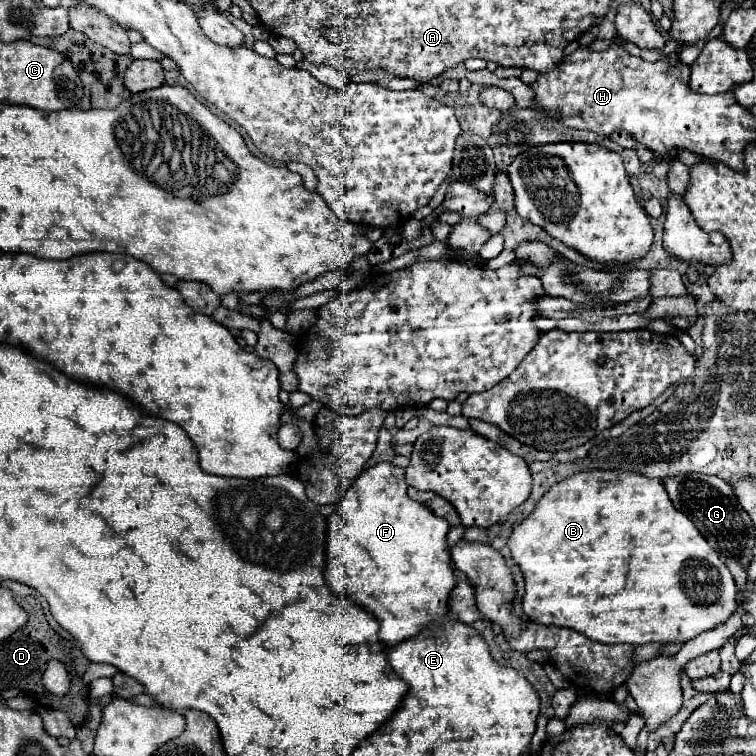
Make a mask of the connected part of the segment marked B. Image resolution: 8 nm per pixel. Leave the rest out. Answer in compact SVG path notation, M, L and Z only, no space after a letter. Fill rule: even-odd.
M578 472L568 476L566 480L554 484L534 506L534 510L514 526L512 534L508 536L508 548L512 552L512 560L520 566L524 578L524 596L522 596L522 610L524 614L538 624L544 626L564 626L572 628L590 640L602 644L648 644L648 642L686 642L694 636L702 634L724 622L736 610L736 584L730 570L722 564L714 548L706 542L706 538L696 530L696 526L674 508L670 502L662 480L650 480L646 476L638 476L636 472Z

